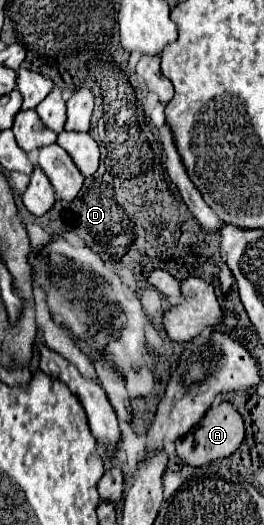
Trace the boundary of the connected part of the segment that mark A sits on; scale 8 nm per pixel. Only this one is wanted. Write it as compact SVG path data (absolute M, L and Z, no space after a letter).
M221 402L219 406L207 412L207 416L193 428L193 432L177 440L177 456L189 466L203 466L207 462L231 456L243 442L243 436L245 436L245 428L241 414L233 408L231 402Z

